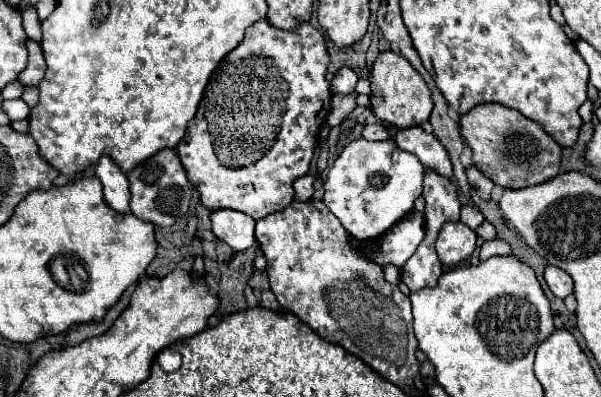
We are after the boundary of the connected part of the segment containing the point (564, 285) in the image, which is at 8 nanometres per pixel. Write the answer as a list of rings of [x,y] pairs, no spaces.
[[[546,266],[544,278],[546,278],[548,288],[554,292],[554,296],[566,298],[568,294],[572,294],[574,282],[572,282],[572,278],[570,278],[564,270],[560,270],[560,268],[556,268],[556,266]]]

